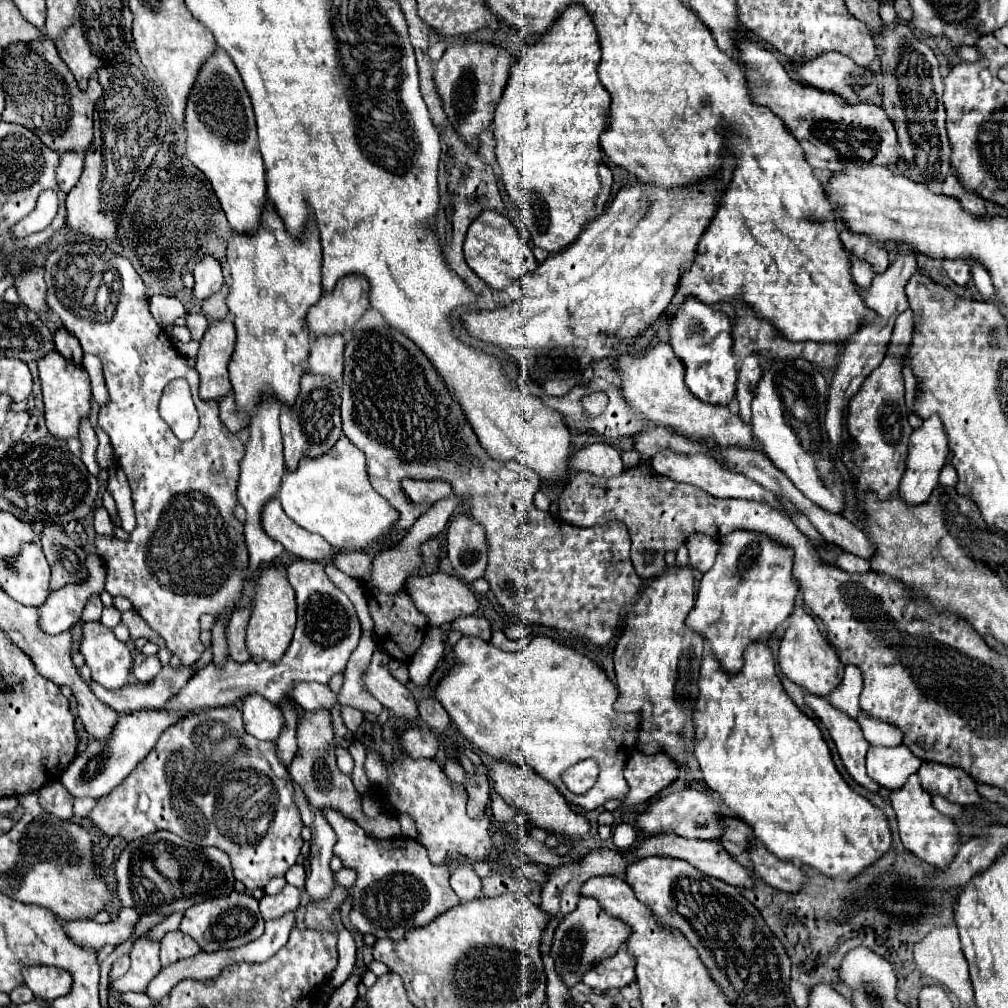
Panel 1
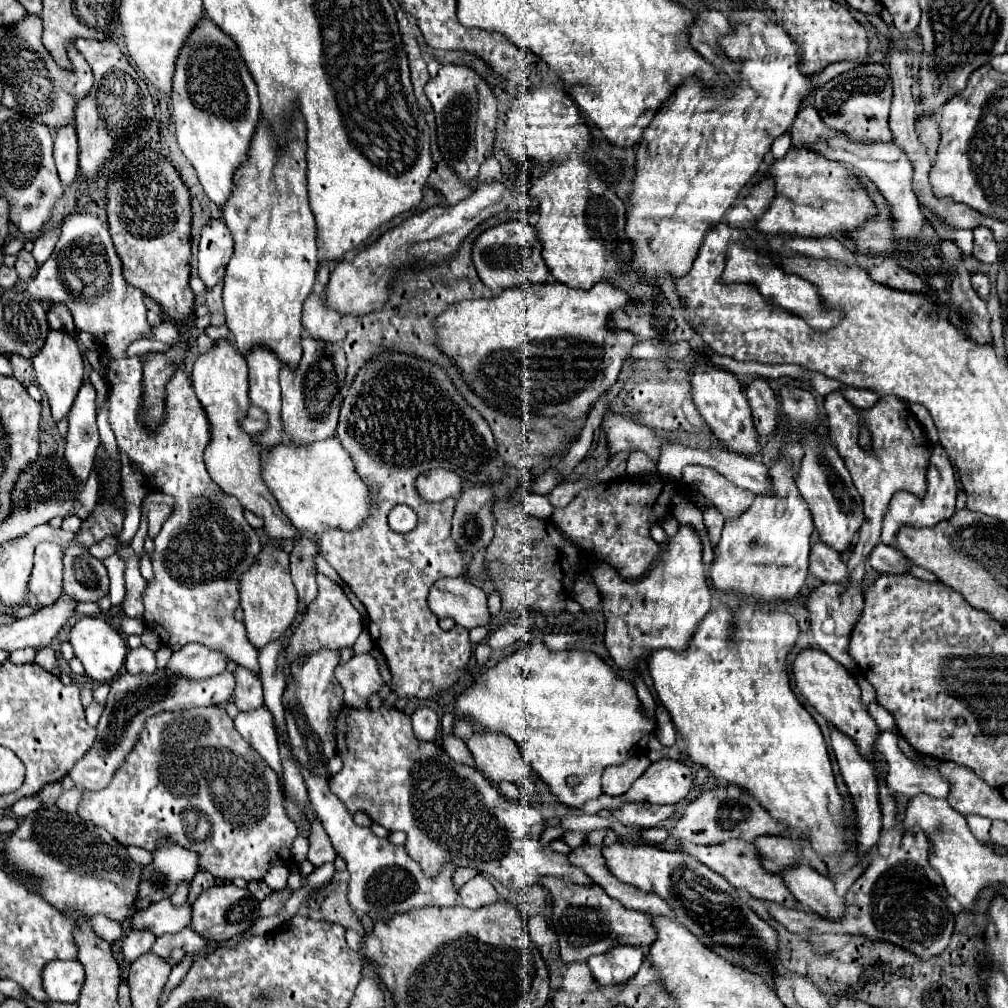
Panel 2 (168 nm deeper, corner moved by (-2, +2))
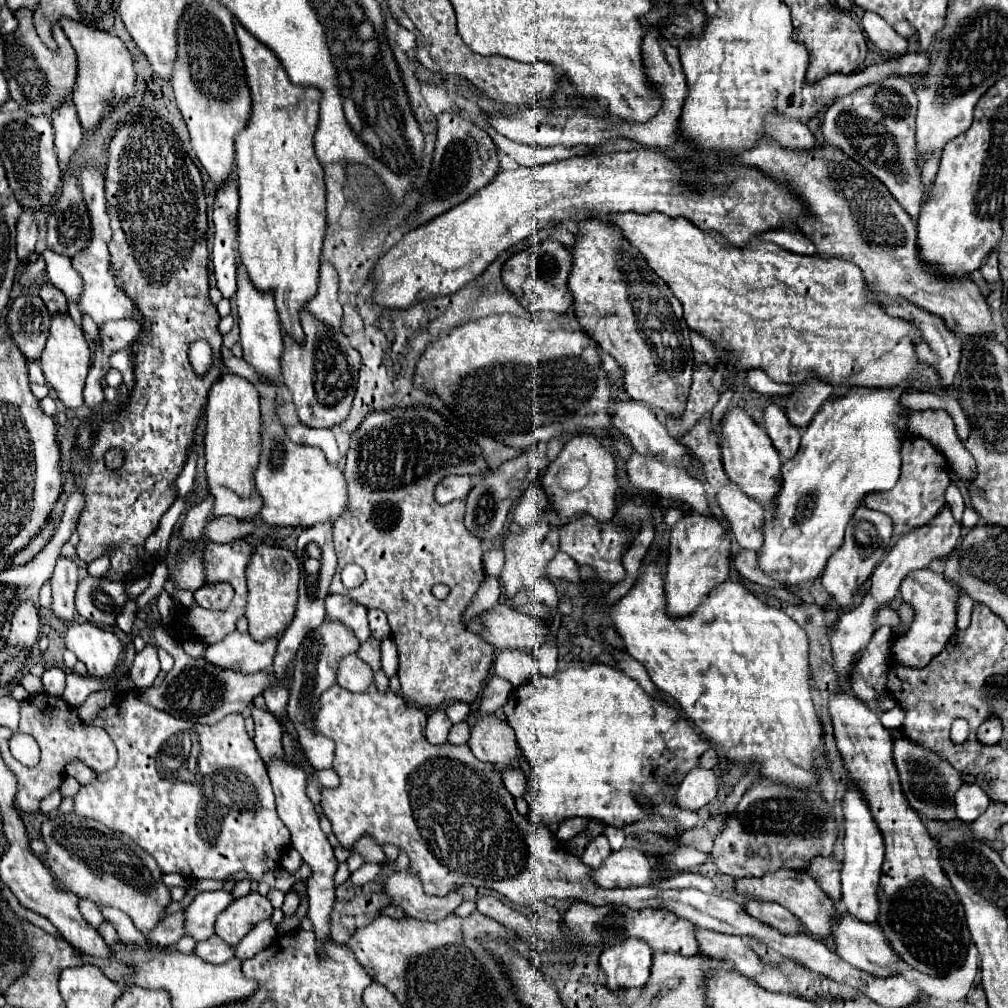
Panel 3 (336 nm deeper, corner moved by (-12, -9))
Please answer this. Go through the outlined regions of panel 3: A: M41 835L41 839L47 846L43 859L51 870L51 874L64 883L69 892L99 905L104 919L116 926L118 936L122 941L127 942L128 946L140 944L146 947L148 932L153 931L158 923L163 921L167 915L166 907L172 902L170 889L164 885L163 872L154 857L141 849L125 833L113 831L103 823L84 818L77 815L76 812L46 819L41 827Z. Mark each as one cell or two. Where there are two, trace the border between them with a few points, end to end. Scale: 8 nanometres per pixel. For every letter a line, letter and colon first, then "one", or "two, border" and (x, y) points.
A: two, border (99, 906), (107, 905), (119, 909), (146, 936)

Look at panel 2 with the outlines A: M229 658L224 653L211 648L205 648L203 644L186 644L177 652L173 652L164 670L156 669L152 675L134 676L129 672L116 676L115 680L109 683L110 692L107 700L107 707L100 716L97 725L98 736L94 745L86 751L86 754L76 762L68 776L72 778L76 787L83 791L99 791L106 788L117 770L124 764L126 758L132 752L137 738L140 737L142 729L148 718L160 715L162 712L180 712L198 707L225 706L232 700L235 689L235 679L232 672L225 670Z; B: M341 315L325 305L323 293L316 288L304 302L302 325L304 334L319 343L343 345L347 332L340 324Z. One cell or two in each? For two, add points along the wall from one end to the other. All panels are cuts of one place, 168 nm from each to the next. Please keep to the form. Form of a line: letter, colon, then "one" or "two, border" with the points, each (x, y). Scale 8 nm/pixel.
A: two, border (164, 669), (169, 674), (187, 679), (205, 679), (225, 670)
B: one

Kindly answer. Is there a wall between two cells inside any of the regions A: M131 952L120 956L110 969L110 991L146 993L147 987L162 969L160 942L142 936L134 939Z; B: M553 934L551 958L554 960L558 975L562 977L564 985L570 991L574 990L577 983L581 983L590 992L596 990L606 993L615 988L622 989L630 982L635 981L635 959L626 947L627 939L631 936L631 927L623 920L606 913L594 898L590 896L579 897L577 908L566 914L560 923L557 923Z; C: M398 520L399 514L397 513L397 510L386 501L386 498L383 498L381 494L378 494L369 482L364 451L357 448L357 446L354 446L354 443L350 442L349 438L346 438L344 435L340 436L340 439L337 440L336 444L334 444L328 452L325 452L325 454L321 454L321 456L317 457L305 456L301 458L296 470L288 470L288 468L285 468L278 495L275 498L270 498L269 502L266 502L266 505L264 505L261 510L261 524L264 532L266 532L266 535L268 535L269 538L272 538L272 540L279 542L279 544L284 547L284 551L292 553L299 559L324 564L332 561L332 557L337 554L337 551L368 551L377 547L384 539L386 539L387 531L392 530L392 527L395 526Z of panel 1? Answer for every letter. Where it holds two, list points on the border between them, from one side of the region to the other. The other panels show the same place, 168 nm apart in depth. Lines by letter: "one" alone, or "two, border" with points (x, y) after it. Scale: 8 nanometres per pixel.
A: two, border (129, 954), (130, 963), (128, 969), (120, 977), (110, 981)
B: two, border (625, 946), (593, 965), (581, 977), (581, 982)
C: two, border (276, 496), (281, 508), (290, 518), (304, 529), (321, 535), (337, 550)

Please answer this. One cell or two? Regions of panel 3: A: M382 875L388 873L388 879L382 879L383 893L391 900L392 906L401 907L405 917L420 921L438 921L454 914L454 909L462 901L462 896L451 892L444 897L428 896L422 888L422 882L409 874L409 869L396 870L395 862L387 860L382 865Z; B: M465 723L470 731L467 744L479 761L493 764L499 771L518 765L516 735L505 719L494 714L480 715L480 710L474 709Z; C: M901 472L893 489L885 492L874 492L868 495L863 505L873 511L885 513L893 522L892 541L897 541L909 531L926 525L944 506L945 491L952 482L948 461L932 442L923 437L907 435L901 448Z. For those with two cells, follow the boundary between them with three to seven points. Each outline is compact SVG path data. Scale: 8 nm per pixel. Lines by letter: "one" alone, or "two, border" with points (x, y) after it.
A: one
B: one
C: one

